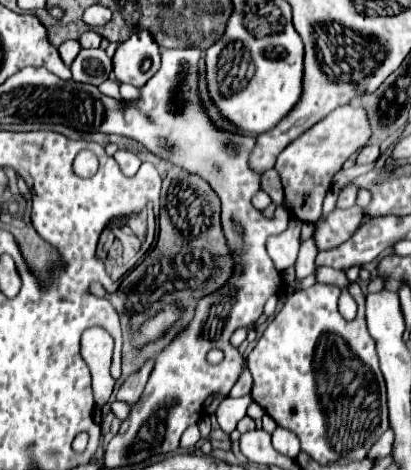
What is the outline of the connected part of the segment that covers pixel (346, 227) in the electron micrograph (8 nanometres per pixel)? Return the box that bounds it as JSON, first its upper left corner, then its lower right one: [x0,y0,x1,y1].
[315,205,363,251]

